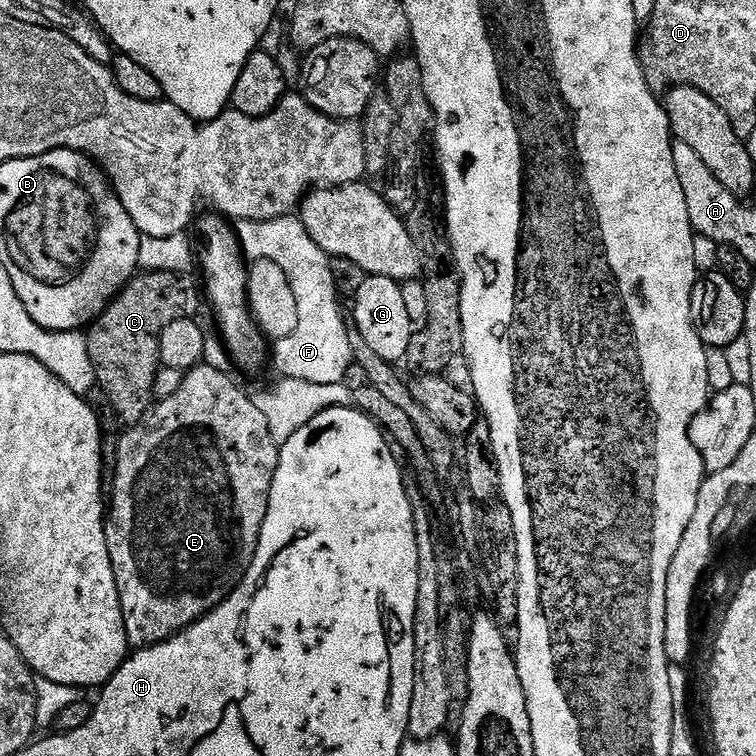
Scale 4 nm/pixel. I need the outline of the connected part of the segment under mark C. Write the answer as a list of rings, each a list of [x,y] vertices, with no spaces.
[[[140,272],[132,277],[132,280],[128,285],[120,291],[114,299],[112,299],[112,302],[108,305],[106,311],[102,313],[97,320],[93,320],[90,327],[87,329],[88,353],[90,354],[90,362],[94,366],[94,374],[96,375],[96,383],[99,391],[104,391],[105,398],[112,403],[112,408],[116,411],[117,418],[124,423],[124,426],[139,424],[154,403],[154,397],[152,395],[154,382],[156,381],[156,375],[162,371],[162,365],[160,362],[160,339],[162,338],[162,330],[166,330],[166,326],[170,326],[170,322],[190,320],[197,315],[195,312],[200,308],[200,300],[202,304],[202,288],[198,283],[197,277],[196,280],[194,277],[195,275],[185,274],[182,272]]]

